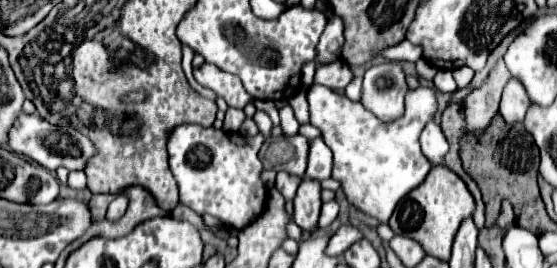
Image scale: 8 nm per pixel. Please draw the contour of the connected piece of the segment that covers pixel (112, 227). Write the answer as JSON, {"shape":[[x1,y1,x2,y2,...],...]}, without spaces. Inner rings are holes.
{"shape":[[131,186,123,192,128,197,128,210,126,214,118,220,118,222,106,222,102,220,100,224,92,224,88,228,88,240,102,236,108,240,114,238,122,238,126,234,130,234,140,222,156,218,156,216,170,216,168,210,162,210,162,206,158,206,158,200,142,186]]}

